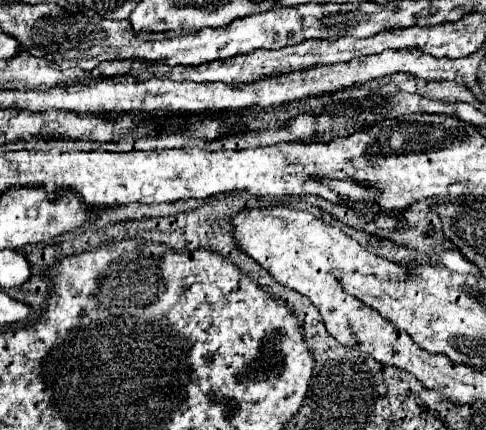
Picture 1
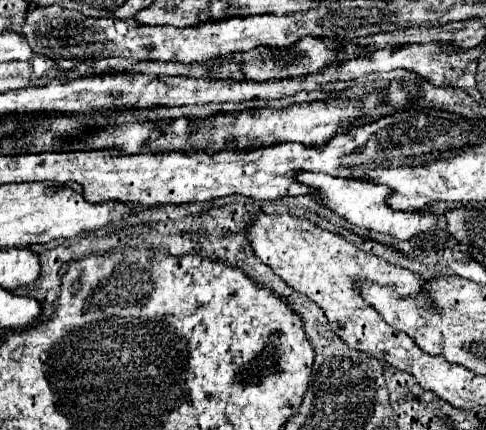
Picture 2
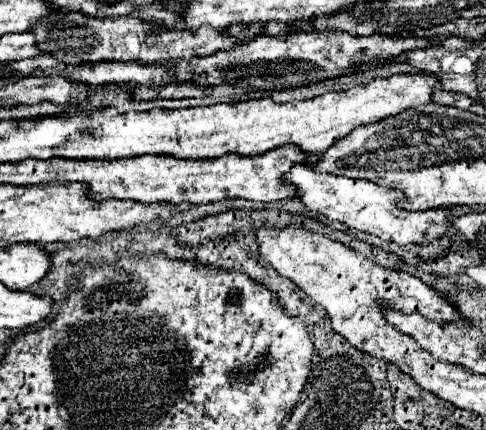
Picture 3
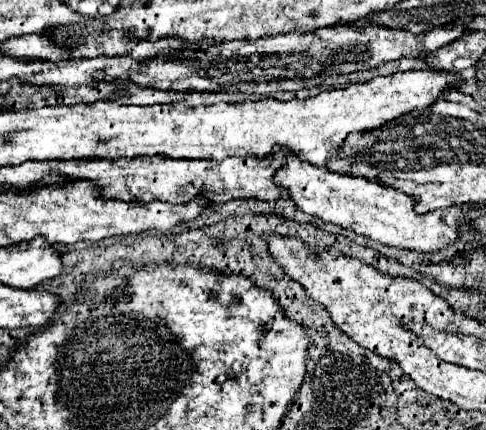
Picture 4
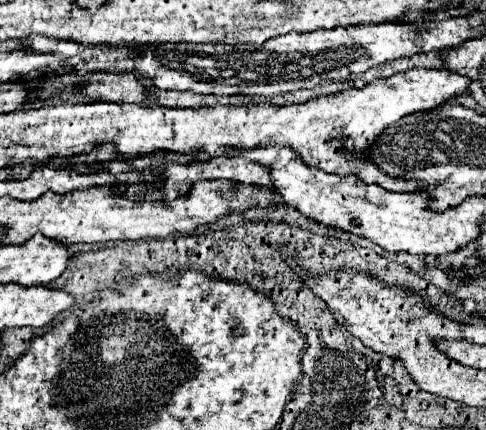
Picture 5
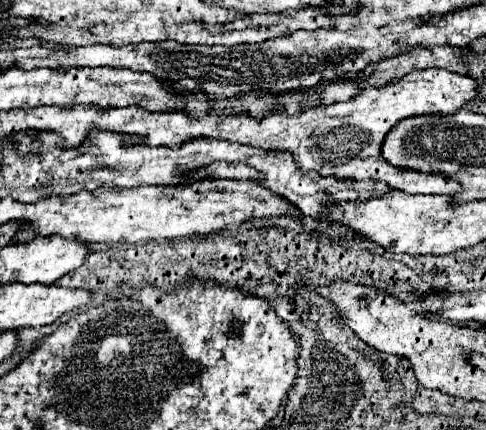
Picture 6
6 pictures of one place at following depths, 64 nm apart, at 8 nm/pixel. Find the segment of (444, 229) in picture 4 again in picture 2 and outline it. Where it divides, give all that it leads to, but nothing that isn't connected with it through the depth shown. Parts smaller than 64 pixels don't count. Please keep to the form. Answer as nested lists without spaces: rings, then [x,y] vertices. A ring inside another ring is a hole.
[[[296,172],[296,180],[300,184],[306,184],[314,190],[312,200],[318,204],[326,206],[332,210],[336,216],[344,218],[346,222],[358,226],[358,228],[368,228],[380,234],[390,234],[398,240],[410,240],[416,236],[424,236],[432,232],[438,224],[438,218],[430,212],[400,212],[392,210],[388,206],[388,198],[392,196],[392,190],[386,188],[384,184],[374,184],[366,180],[348,180],[348,178],[334,178],[328,174],[316,174],[316,172]]]

